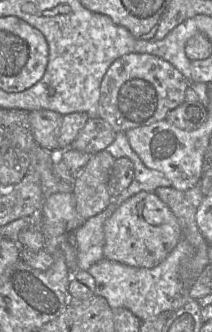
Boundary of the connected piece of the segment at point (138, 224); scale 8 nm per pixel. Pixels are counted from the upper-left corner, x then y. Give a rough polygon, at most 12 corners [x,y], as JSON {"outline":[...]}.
{"outline":[[154,192],[121,203],[104,224],[105,259],[160,264],[182,238]]}

